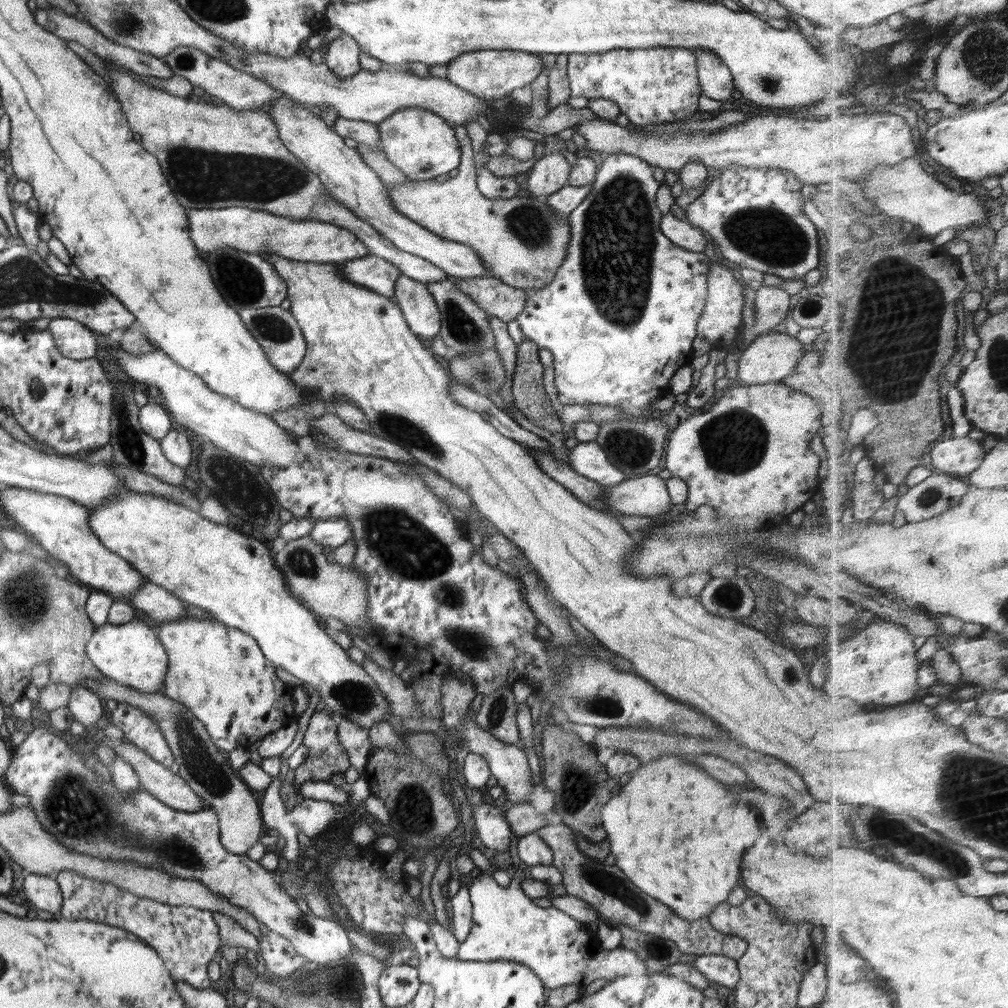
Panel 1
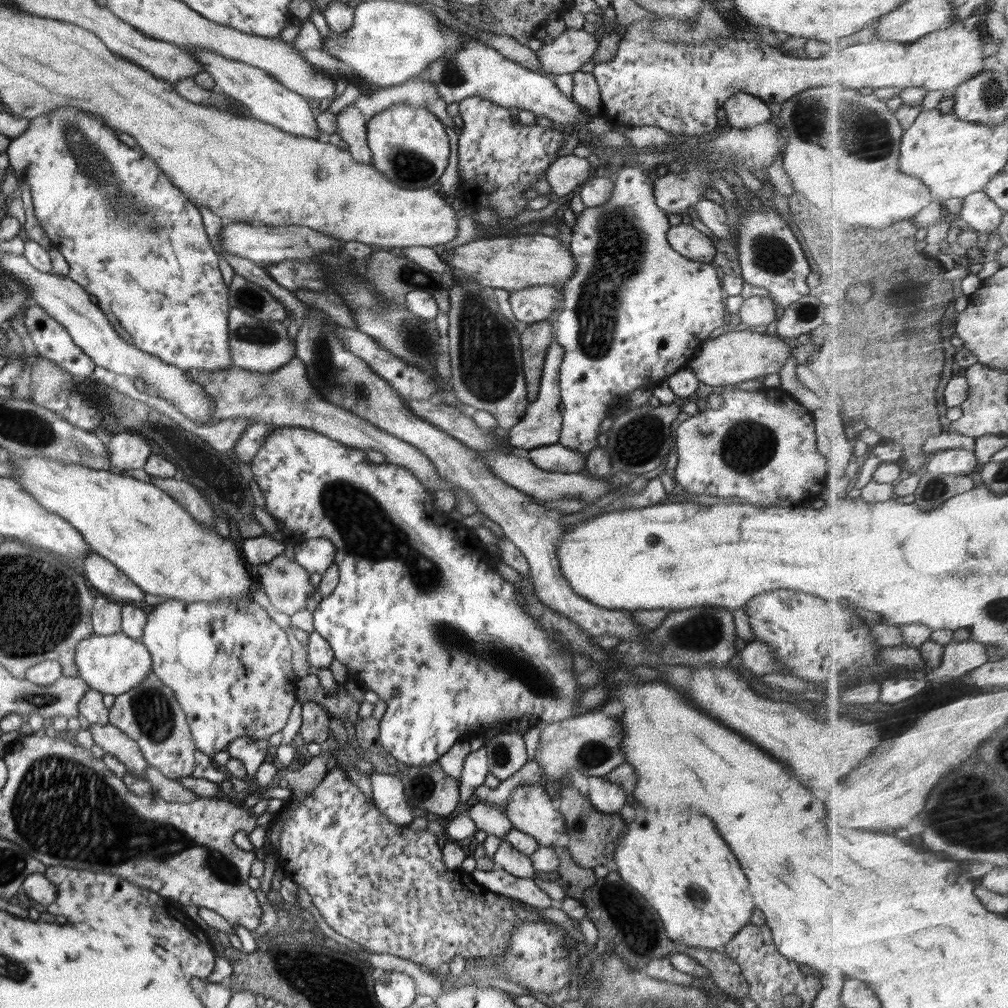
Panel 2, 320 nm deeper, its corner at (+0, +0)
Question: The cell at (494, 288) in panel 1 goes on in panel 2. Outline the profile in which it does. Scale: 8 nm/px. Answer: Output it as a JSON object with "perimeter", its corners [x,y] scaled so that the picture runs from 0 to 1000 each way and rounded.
{"perimeter":[[[528,284],[506,291],[505,300],[512,317],[526,322],[546,315],[555,300],[555,292],[548,284]]]}

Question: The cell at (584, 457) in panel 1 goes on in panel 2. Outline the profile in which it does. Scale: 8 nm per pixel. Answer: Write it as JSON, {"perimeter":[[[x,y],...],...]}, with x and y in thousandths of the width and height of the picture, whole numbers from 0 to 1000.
{"perimeter":[[[555,438],[530,444],[523,449],[523,453],[536,466],[546,468],[577,469],[581,458],[581,450],[562,444]]]}

